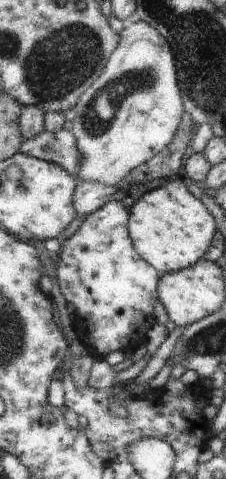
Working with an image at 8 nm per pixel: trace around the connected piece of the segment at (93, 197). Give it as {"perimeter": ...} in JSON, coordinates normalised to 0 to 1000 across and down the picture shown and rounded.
{"perimeter":[[[350,380],[332,401],[327,430],[336,453],[416,447],[456,430],[469,430],[509,401],[531,397],[531,386],[465,386],[447,380]]]}

